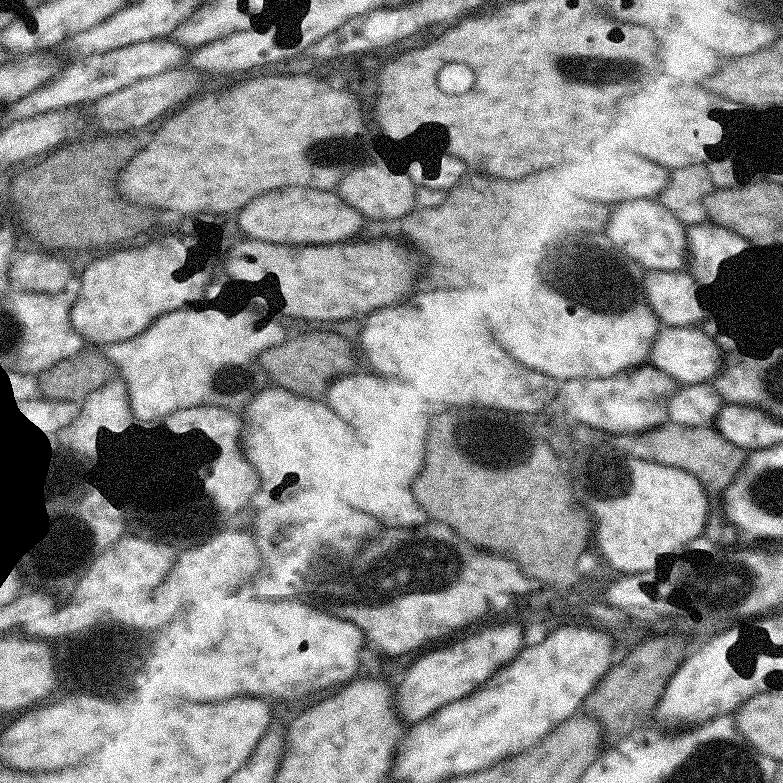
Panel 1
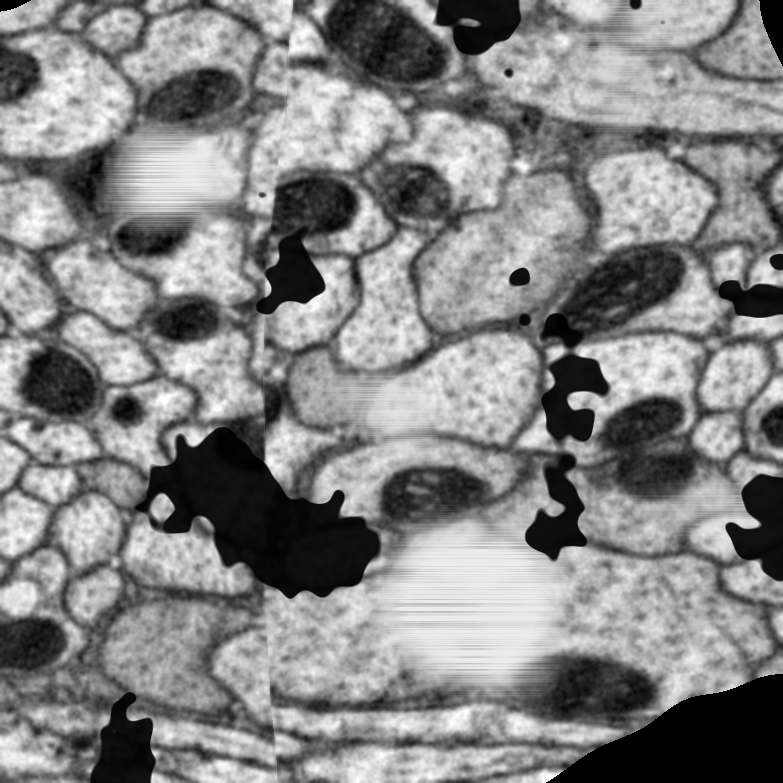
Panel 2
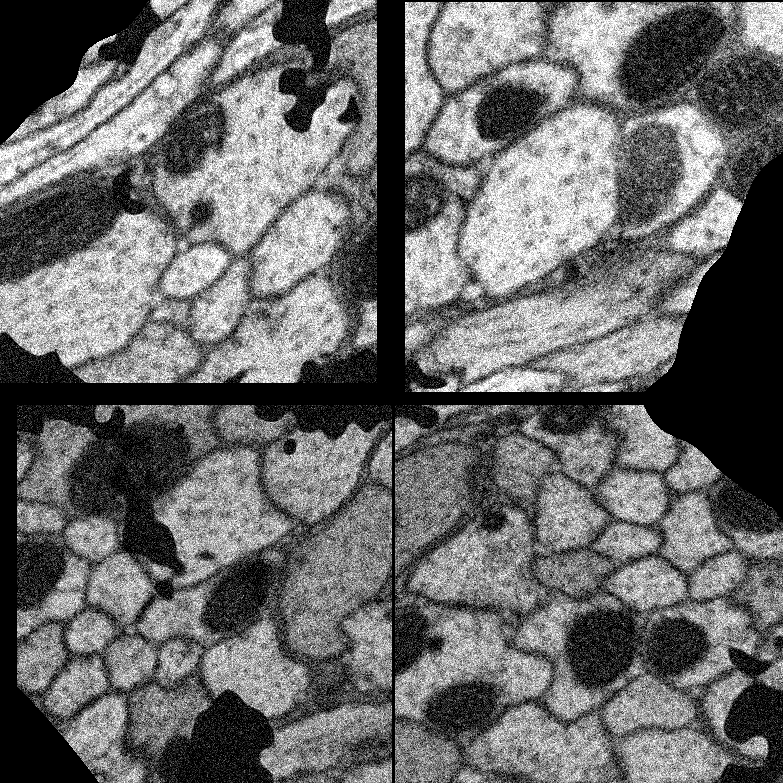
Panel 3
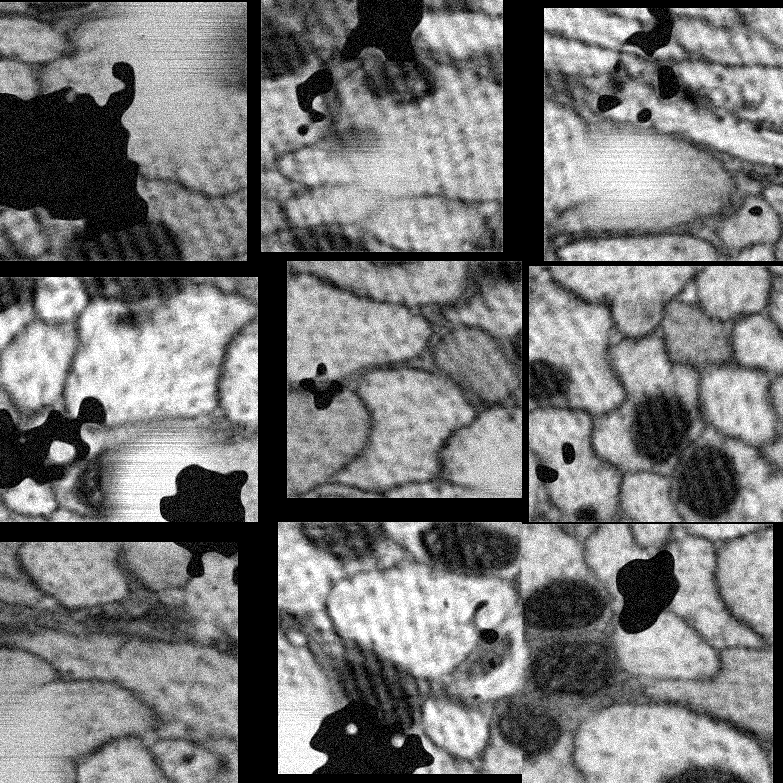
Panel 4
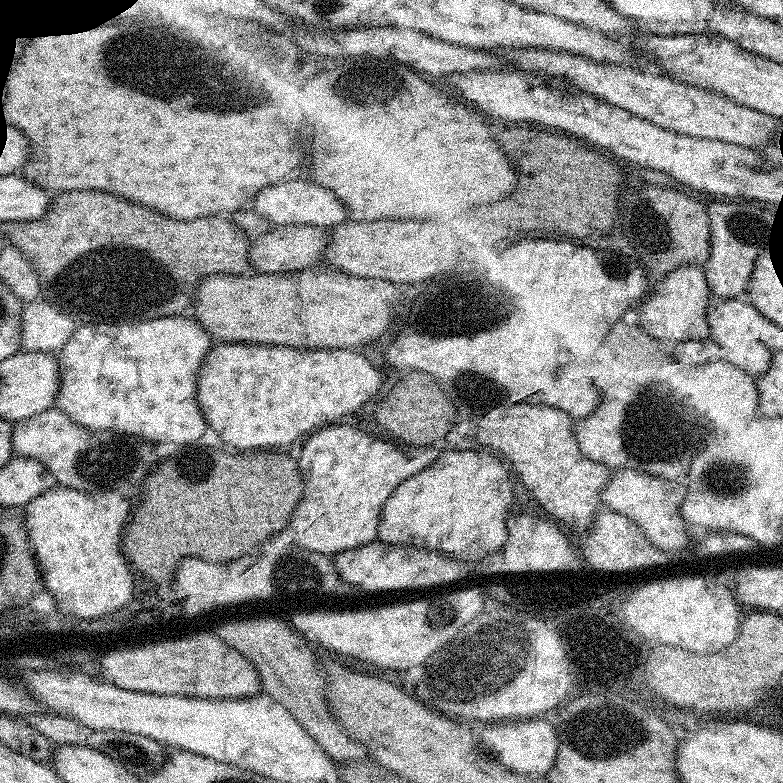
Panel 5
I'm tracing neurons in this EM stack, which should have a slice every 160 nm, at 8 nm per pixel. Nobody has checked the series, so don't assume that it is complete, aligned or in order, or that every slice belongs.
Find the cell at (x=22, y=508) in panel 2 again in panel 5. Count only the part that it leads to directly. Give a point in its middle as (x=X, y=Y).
(x=737, y=326)

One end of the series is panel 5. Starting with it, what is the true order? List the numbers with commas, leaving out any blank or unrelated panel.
5, 3, 4, 2, 1

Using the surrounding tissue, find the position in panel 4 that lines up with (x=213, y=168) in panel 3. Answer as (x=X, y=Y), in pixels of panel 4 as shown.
(x=388, y=113)

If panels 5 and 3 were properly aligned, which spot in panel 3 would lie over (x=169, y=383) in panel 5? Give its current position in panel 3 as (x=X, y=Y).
(x=232, y=522)

